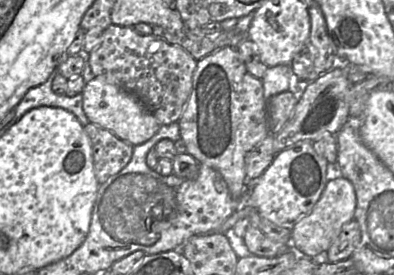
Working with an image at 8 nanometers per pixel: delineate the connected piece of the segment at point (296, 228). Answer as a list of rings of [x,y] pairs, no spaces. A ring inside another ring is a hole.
[[[342,176],[329,180],[312,210],[291,225],[291,249],[309,258],[326,252],[342,227],[354,219],[355,208],[356,193],[353,184]]]

